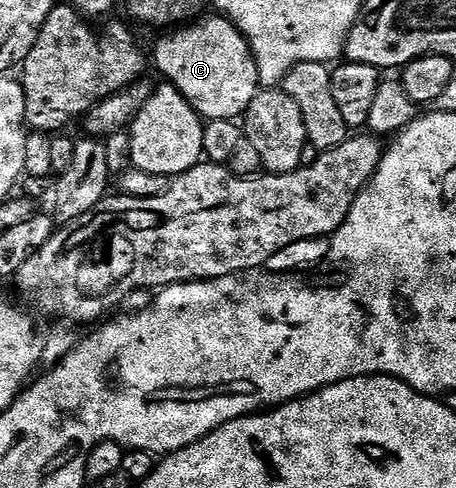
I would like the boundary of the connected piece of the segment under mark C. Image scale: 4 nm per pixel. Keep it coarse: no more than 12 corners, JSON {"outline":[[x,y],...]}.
{"outline":[[228,17],[170,30],[151,51],[202,120],[244,116],[259,92]]}

